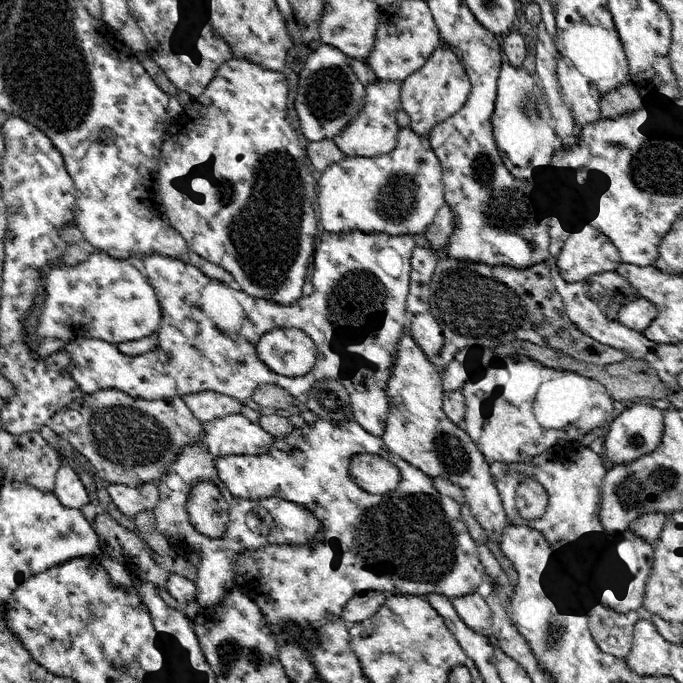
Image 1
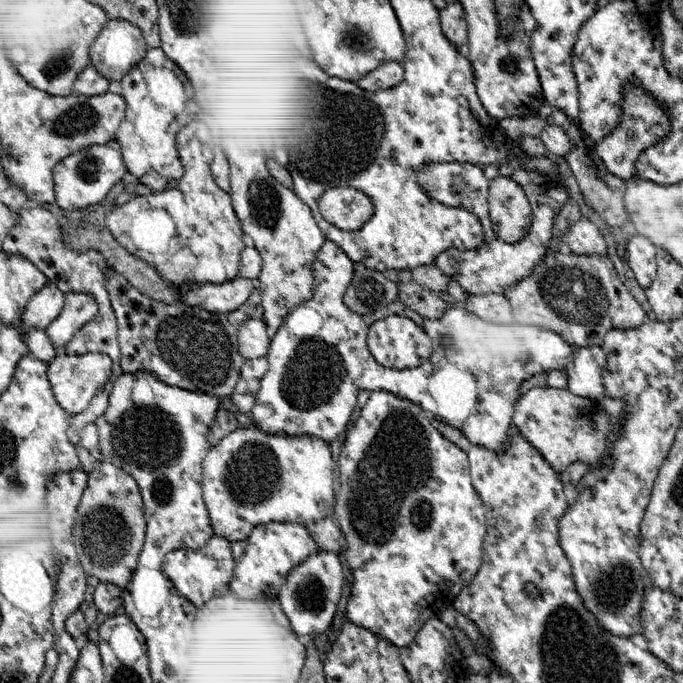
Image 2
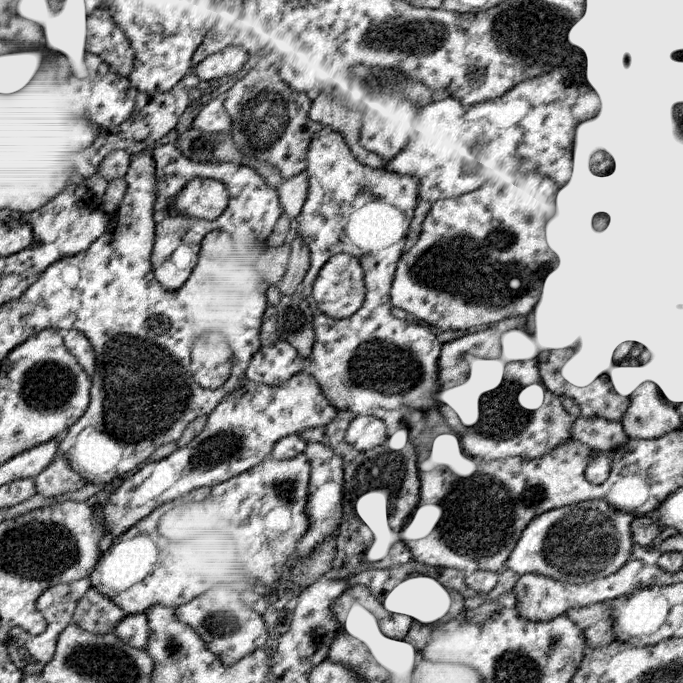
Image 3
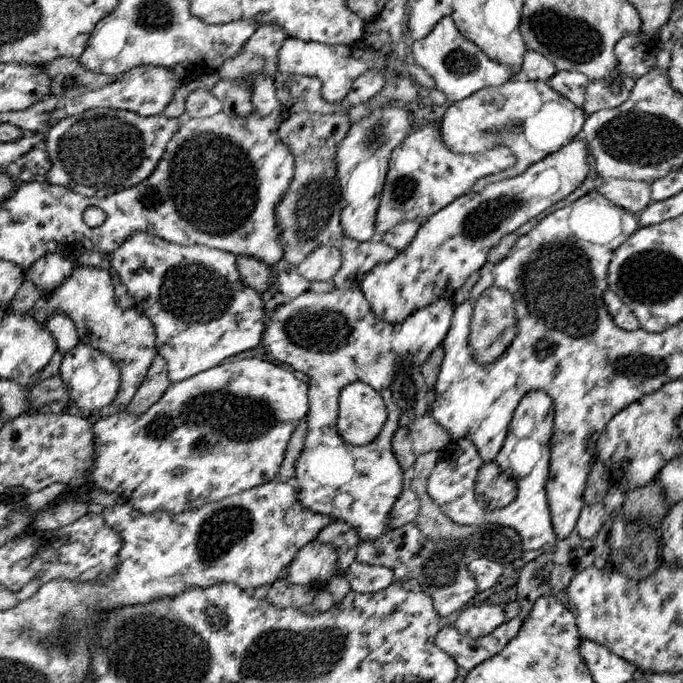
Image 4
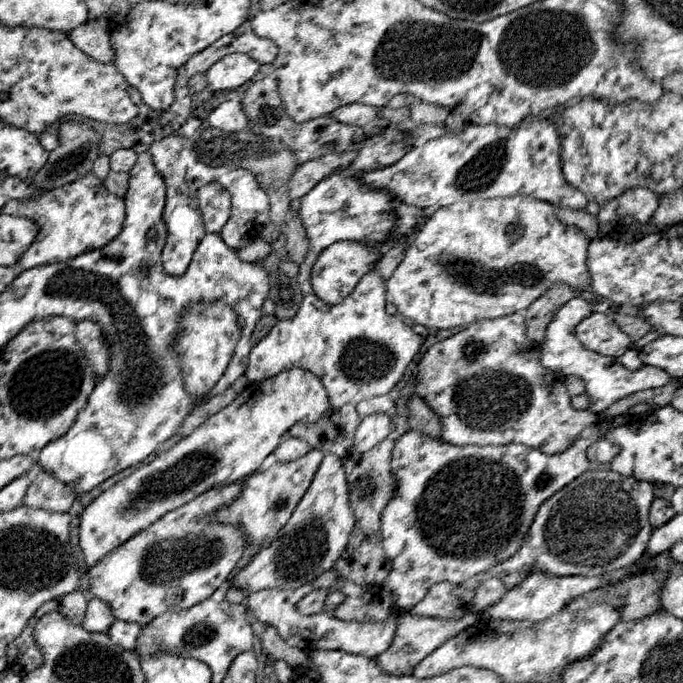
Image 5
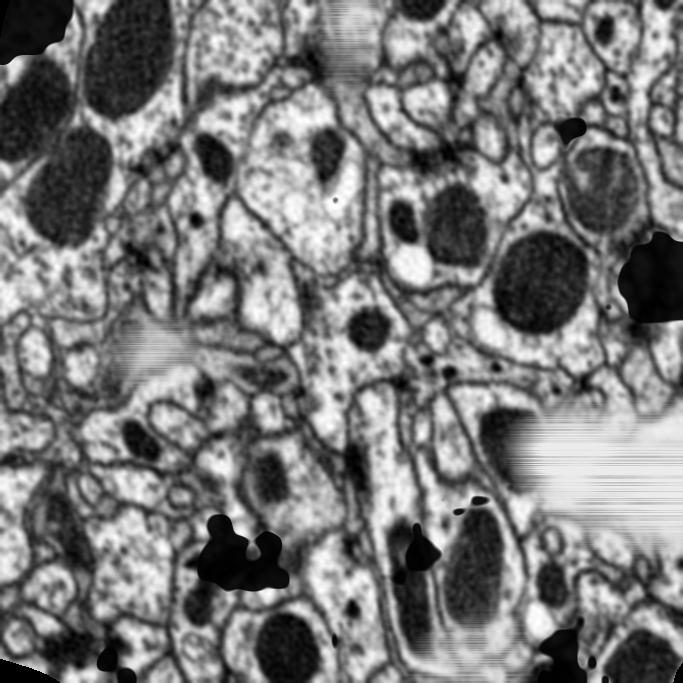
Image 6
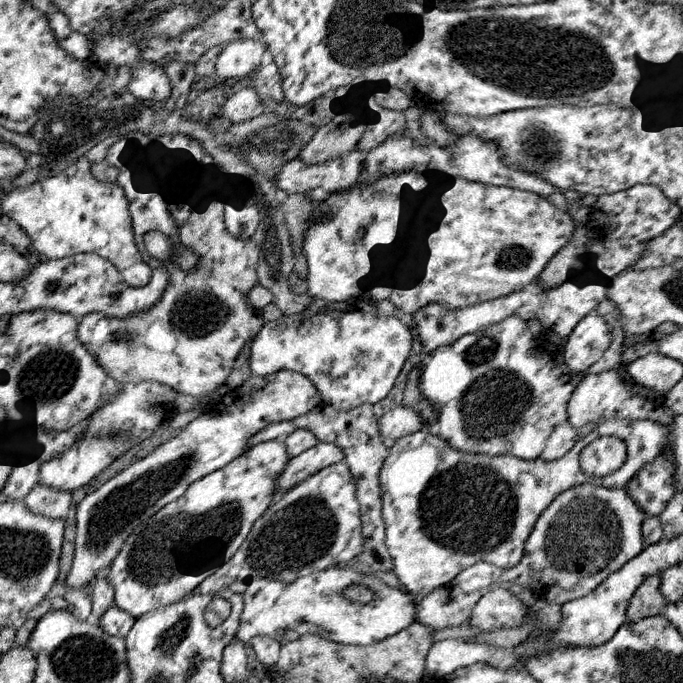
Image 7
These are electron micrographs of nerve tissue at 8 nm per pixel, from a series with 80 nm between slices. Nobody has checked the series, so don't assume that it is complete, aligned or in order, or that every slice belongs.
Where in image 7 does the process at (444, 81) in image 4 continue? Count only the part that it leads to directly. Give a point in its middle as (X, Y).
(172, 659)

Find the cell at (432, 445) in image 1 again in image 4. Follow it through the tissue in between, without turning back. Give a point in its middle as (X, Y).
(454, 241)

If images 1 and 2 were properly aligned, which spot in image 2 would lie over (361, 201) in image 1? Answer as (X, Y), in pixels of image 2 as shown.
(290, 475)

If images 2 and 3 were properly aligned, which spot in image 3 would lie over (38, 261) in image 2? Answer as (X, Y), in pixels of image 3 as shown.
(321, 657)

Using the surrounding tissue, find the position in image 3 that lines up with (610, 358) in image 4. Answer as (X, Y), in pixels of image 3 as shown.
(97, 301)

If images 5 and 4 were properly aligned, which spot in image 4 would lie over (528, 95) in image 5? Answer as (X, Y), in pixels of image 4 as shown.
(174, 604)

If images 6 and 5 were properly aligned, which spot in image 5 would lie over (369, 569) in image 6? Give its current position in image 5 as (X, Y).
(154, 444)

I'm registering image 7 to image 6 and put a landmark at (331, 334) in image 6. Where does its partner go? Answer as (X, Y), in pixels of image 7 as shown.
(341, 328)

